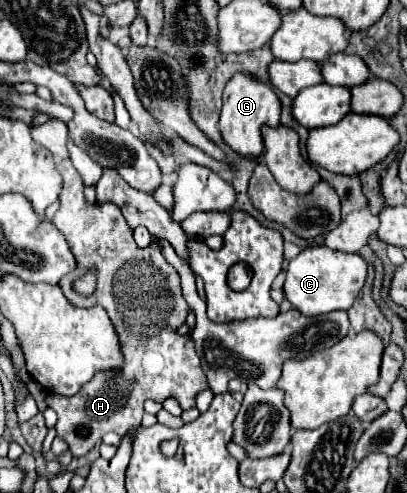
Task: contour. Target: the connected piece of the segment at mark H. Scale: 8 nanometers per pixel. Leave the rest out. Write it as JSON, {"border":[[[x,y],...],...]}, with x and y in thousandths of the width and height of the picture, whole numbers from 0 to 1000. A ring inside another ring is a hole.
{"border":[[[147,325],[143,349],[157,361],[157,381],[147,394],[147,426],[128,450],[157,475],[187,523],[187,548],[162,556],[143,580],[182,621],[216,625],[246,617],[265,633],[310,726],[295,751],[236,759],[187,803],[167,807],[135,797],[113,803],[118,826],[143,840],[138,880],[162,892],[172,917],[197,929],[216,921],[260,876],[280,872],[290,884],[310,884],[314,872],[339,868],[354,844],[349,819],[364,807],[383,807],[383,815],[432,807],[447,832],[477,828],[482,803],[511,787],[511,771],[491,746],[472,686],[437,677],[437,665],[457,653],[462,617],[447,600],[442,560],[432,544],[408,531],[393,495],[339,503],[290,418],[270,410],[251,418],[211,414],[209,375],[172,325]],[[216,544],[236,544],[241,552],[236,596],[177,596],[177,568],[201,560]]]}

